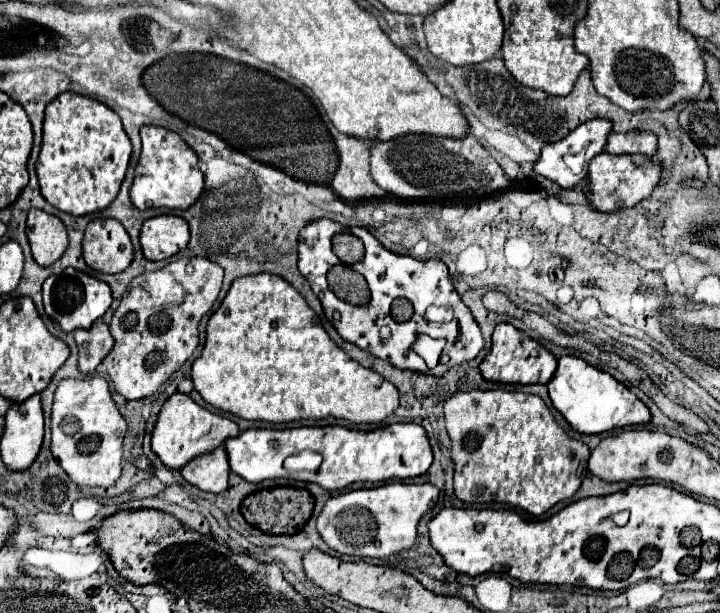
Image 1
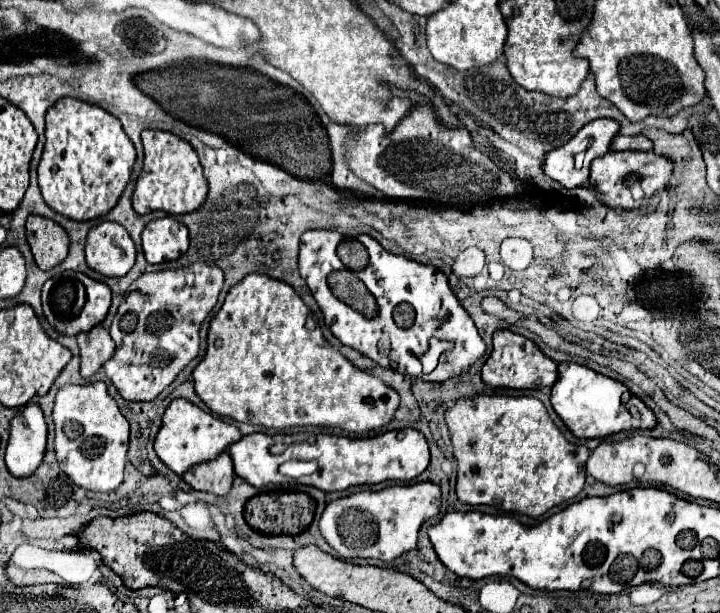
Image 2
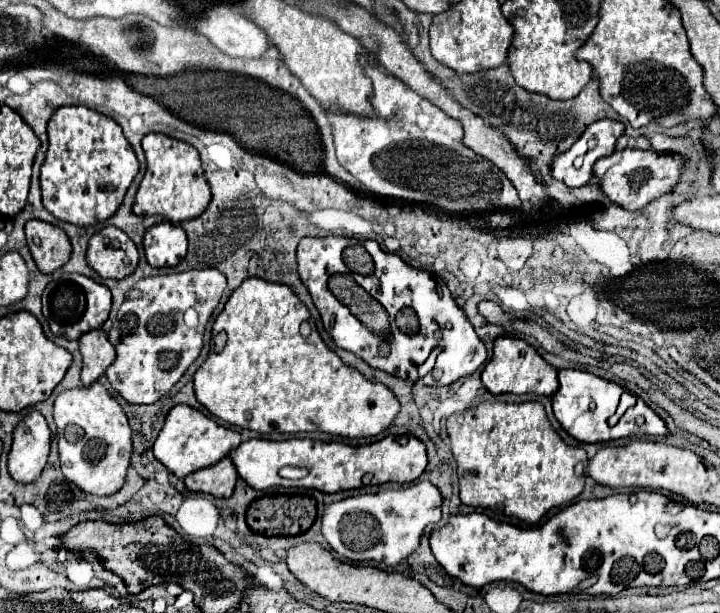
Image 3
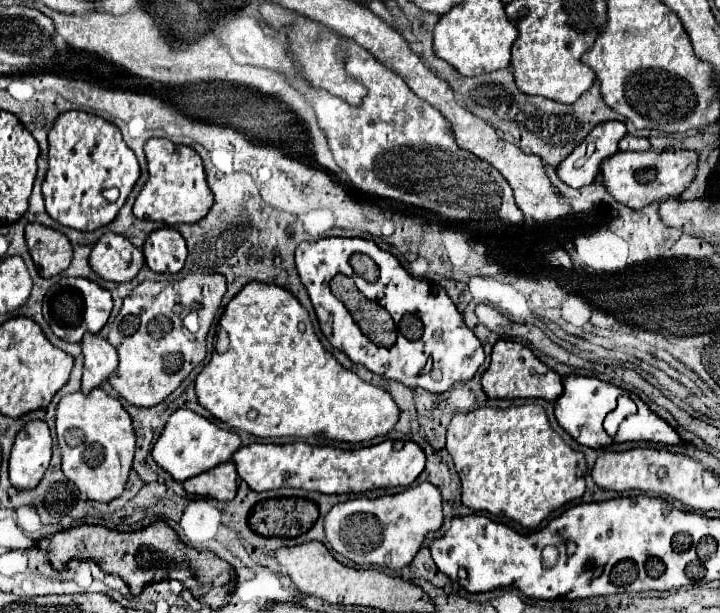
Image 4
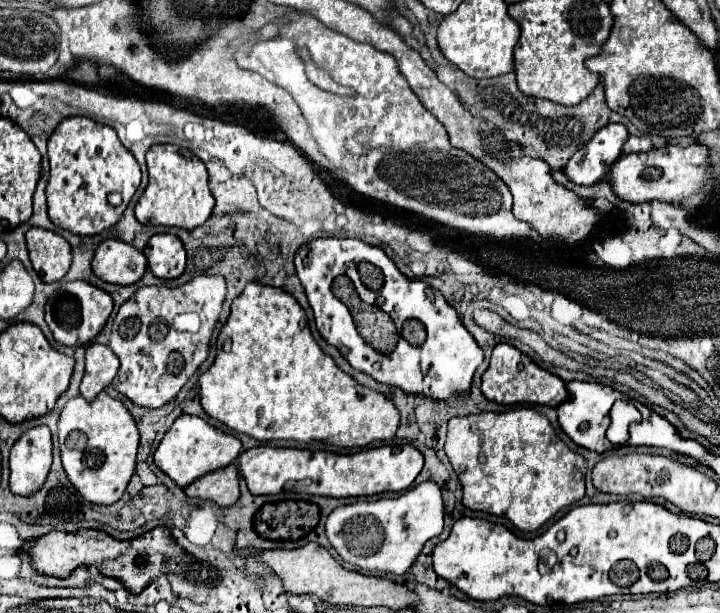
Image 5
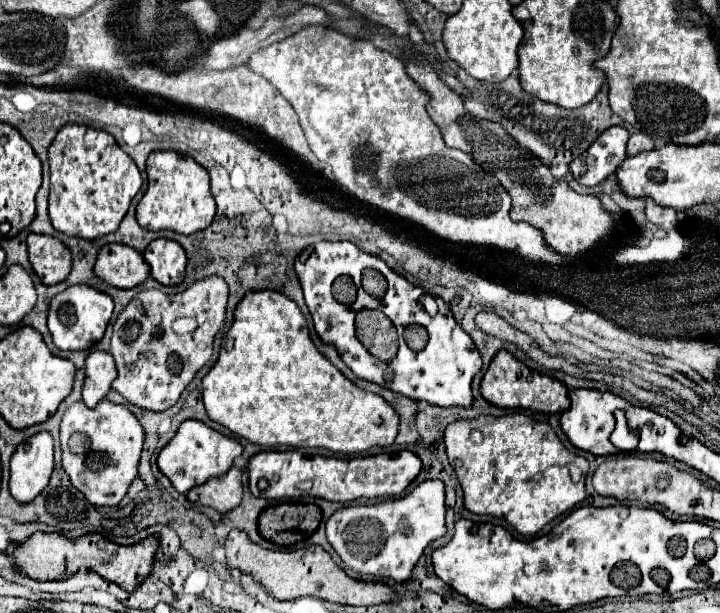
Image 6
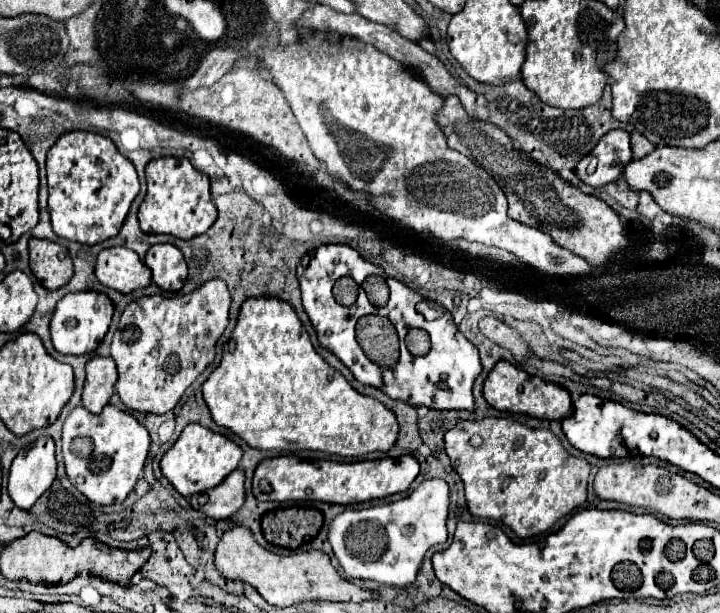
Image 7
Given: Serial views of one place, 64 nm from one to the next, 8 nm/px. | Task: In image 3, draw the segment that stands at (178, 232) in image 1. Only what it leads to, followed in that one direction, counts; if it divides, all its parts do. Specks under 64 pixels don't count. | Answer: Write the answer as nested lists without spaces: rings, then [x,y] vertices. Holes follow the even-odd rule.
[[[160,222],[148,228],[144,234],[144,252],[146,260],[154,268],[176,266],[186,256],[186,232],[178,224]]]

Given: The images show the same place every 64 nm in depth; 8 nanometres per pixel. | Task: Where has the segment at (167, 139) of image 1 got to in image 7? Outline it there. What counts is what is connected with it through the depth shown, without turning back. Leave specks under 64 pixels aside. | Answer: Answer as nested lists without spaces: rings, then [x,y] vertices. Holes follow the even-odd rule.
[[[154,158],[146,166],[148,192],[140,204],[138,220],[146,234],[170,234],[182,240],[204,234],[216,220],[216,206],[210,198],[210,180],[196,170],[188,158]]]

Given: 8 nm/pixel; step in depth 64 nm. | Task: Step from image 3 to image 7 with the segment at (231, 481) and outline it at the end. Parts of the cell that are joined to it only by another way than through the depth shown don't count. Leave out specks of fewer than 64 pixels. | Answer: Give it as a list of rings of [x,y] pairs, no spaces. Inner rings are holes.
[[[236,468],[218,486],[192,494],[190,504],[194,510],[200,510],[216,520],[230,518],[244,504],[244,472]]]

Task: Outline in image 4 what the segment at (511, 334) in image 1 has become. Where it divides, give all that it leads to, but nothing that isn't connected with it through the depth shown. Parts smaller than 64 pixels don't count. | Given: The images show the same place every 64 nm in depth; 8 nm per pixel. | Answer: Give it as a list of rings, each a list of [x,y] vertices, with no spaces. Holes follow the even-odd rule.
[[[498,340],[492,348],[492,360],[488,370],[482,374],[482,388],[488,398],[544,398],[556,400],[562,394],[562,378],[542,364],[534,352],[512,340]]]

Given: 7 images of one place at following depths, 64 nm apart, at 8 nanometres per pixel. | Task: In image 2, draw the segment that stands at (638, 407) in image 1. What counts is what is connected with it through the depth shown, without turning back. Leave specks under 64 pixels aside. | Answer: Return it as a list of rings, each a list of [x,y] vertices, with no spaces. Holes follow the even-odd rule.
[[[562,362],[558,364],[558,380],[552,386],[550,400],[556,414],[578,438],[606,438],[622,430],[654,428],[656,426],[654,412],[638,396],[630,396],[630,400],[624,402],[622,392],[626,392],[624,384],[604,374],[598,374],[582,364]]]

